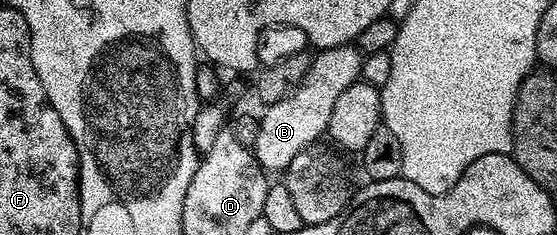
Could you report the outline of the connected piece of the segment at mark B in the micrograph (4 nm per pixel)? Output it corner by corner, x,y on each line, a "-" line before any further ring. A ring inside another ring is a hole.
355,46
326,47
312,55
312,64
306,77
292,94
282,101
271,104
264,116
259,116
257,139
254,146
256,162
265,172
288,170
290,161
302,153
302,149
313,146
325,138
330,125
330,113
334,101
362,75
362,55
-
321,138
321,139
320,139

